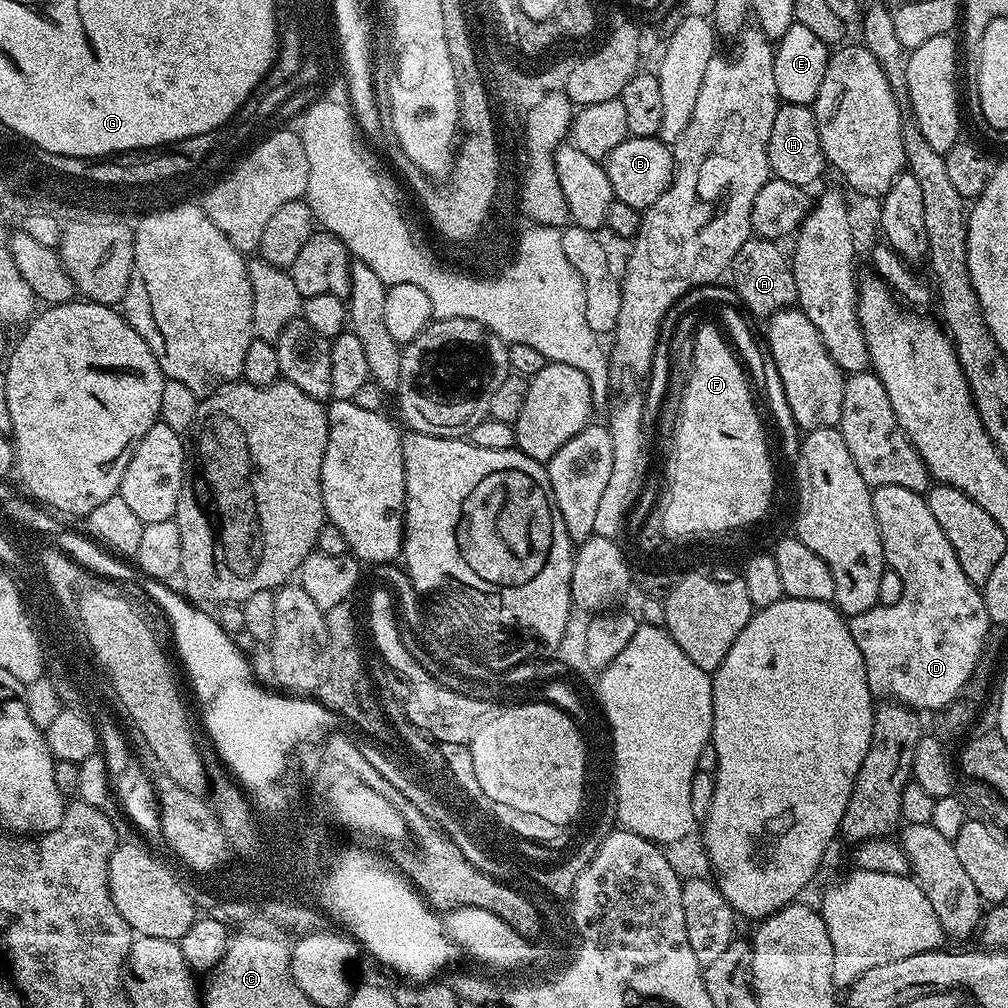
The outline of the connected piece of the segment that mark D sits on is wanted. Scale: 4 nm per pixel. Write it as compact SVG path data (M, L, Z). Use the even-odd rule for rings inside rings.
M897 484L882 486L873 491L872 505L880 527L882 550L889 561L900 560L898 568L904 577L904 589L898 602L880 604L851 617L848 629L862 653L866 682L873 697L917 710L939 710L960 693L962 686L966 686L984 652L984 642L990 636L984 593L970 582L970 578L966 578L962 566L958 566L954 546L950 546L946 534L942 534L942 526L934 522L934 514L930 514L930 506L921 493Z

